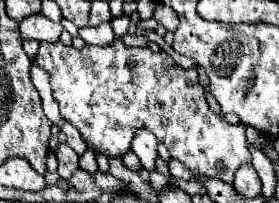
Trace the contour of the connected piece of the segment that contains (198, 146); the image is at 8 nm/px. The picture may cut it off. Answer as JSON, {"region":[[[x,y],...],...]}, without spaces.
{"region":[[[115,37],[111,45],[105,45],[105,47],[99,47],[99,45],[85,45],[81,51],[77,51],[77,49],[73,49],[73,47],[65,47],[61,41],[57,41],[57,43],[45,43],[45,41],[43,41],[43,43],[39,45],[35,63],[37,63],[39,67],[43,67],[43,69],[49,73],[53,97],[55,97],[55,101],[59,103],[61,115],[63,115],[69,123],[73,123],[73,125],[77,127],[77,131],[81,133],[81,137],[85,139],[87,145],[91,145],[93,149],[97,149],[97,151],[101,151],[101,153],[105,153],[105,155],[109,155],[109,157],[123,157],[123,155],[131,149],[131,141],[133,141],[133,137],[135,137],[135,131],[137,131],[137,129],[149,129],[151,133],[155,133],[155,137],[157,137],[161,143],[167,145],[171,157],[177,159],[177,161],[181,161],[187,169],[191,169],[191,173],[193,173],[197,179],[209,177],[209,179],[221,179],[221,181],[225,181],[225,183],[231,183],[233,173],[235,173],[241,165],[251,163],[251,153],[249,153],[249,149],[247,149],[247,139],[245,139],[245,129],[243,129],[243,125],[231,125],[227,119],[223,119],[221,115],[213,113],[213,111],[209,109],[207,101],[205,101],[205,91],[203,91],[203,87],[201,87],[201,83],[199,83],[197,69],[195,69],[195,67],[193,67],[193,69],[181,69],[181,67],[179,67],[167,53],[163,53],[163,51],[153,53],[151,49],[143,49],[143,47],[127,47],[119,37]]]}

